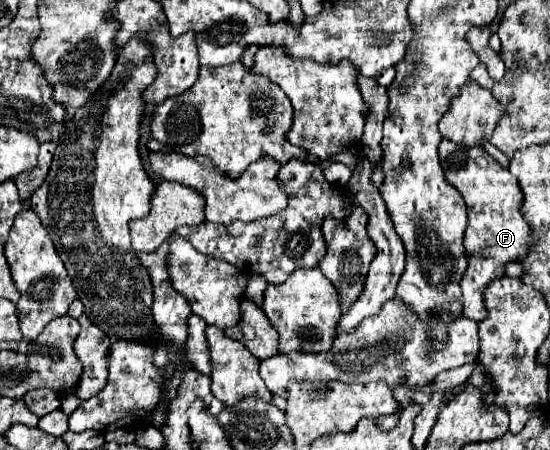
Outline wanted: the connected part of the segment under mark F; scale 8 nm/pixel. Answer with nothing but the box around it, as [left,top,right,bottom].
[439,139,527,321]

